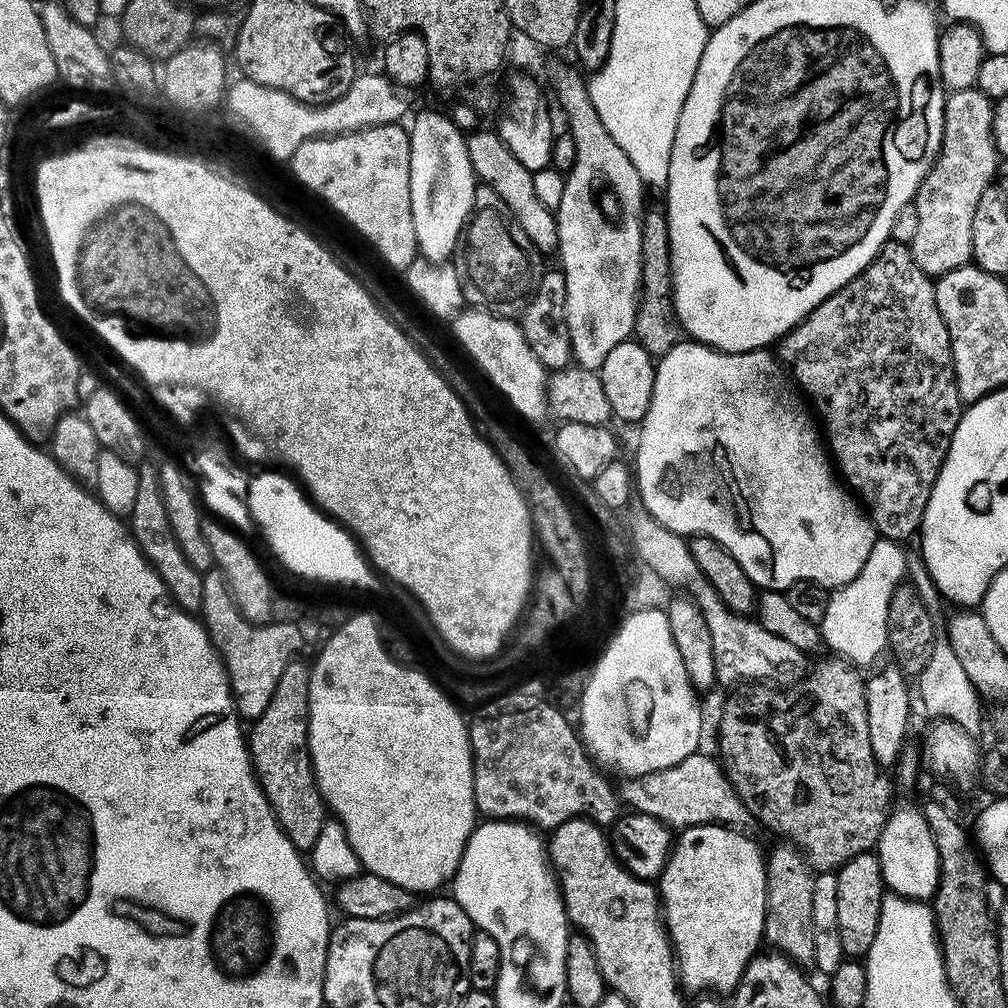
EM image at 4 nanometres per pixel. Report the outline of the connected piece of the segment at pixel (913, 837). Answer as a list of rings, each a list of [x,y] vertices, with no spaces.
[[[893,807],[880,831],[874,851],[880,857],[880,872],[884,876],[884,883],[895,895],[917,902],[928,902],[935,897],[936,887],[940,885],[938,846],[934,846],[934,834],[930,834],[930,826],[919,807]]]

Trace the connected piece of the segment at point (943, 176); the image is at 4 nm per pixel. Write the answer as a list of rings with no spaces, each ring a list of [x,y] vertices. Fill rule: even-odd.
[[[973,86],[966,90],[958,90],[951,93],[944,102],[944,136],[938,142],[939,155],[935,157],[932,168],[928,171],[928,177],[920,183],[920,189],[916,192],[914,203],[918,208],[918,230],[915,233],[914,240],[911,242],[910,247],[914,254],[914,262],[918,262],[918,266],[922,266],[922,270],[930,277],[939,278],[945,276],[950,270],[958,270],[965,267],[972,260],[972,247],[974,246],[974,210],[978,210],[978,202],[982,198],[984,191],[990,186],[992,175],[996,172],[996,160],[998,161],[998,153],[996,150],[996,143],[992,137],[992,109],[994,101],[986,94],[982,94],[980,89]]]

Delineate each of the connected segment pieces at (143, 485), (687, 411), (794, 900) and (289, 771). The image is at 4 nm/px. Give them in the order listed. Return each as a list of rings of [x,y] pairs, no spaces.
[[[155,467],[139,469],[138,498],[134,502],[134,510],[130,514],[130,531],[132,539],[140,547],[142,553],[152,564],[152,568],[162,578],[172,601],[183,612],[199,613],[202,606],[202,573],[194,570],[190,562],[186,562],[186,554],[182,554],[182,546],[174,538],[174,530],[170,526],[170,518],[166,514],[166,506],[160,489],[160,474]]]
[[[681,342],[675,344],[666,355],[659,357],[654,378],[654,394],[650,398],[650,409],[641,420],[638,430],[640,434],[636,450],[636,464],[634,463],[634,482],[638,500],[640,496],[643,511],[671,532],[678,533],[679,536],[685,538],[700,535],[717,540],[736,559],[738,566],[746,570],[746,574],[752,579],[757,589],[784,592],[799,580],[813,580],[829,590],[839,589],[851,583],[862,570],[870,556],[871,548],[878,539],[878,533],[867,511],[853,499],[849,489],[838,479],[837,469],[826,451],[825,441],[813,417],[811,415],[808,417],[804,413],[797,389],[790,383],[787,375],[780,376],[781,365],[777,357],[773,353],[772,357],[770,353],[771,351],[768,350],[721,352],[699,342]]]
[[[791,842],[780,845],[766,856],[768,897],[764,915],[764,935],[769,949],[788,957],[801,970],[815,969],[814,962],[814,869]]]
[[[300,658],[288,664],[282,672],[282,678],[278,678],[278,686],[274,689],[274,698],[270,698],[270,706],[266,706],[266,710],[262,710],[262,714],[251,725],[252,732],[250,728],[246,736],[248,755],[252,757],[252,770],[256,774],[256,781],[260,783],[260,789],[266,794],[276,815],[276,821],[284,828],[285,834],[288,835],[290,842],[297,850],[311,850],[322,826],[326,823],[326,805],[320,798],[319,790],[316,789],[312,762],[308,759],[309,675],[309,665],[304,665]]]

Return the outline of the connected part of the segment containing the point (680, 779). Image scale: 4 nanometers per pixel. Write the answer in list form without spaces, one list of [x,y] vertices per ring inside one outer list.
[[[698,750],[666,770],[625,779],[624,785],[619,785],[618,795],[631,811],[658,818],[673,830],[693,828],[699,824],[726,824],[729,828],[748,830],[754,824],[752,811],[732,789],[723,767],[713,760]]]

